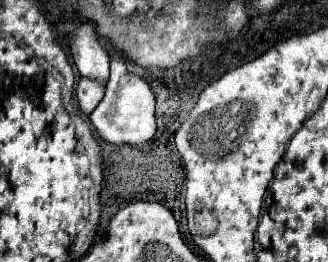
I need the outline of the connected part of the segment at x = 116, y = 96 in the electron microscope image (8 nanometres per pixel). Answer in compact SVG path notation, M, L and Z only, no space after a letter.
M111 53L111 77L105 89L105 97L89 115L89 121L97 135L111 145L143 145L157 131L155 95L145 79L131 73L131 65L121 57L121 53Z

